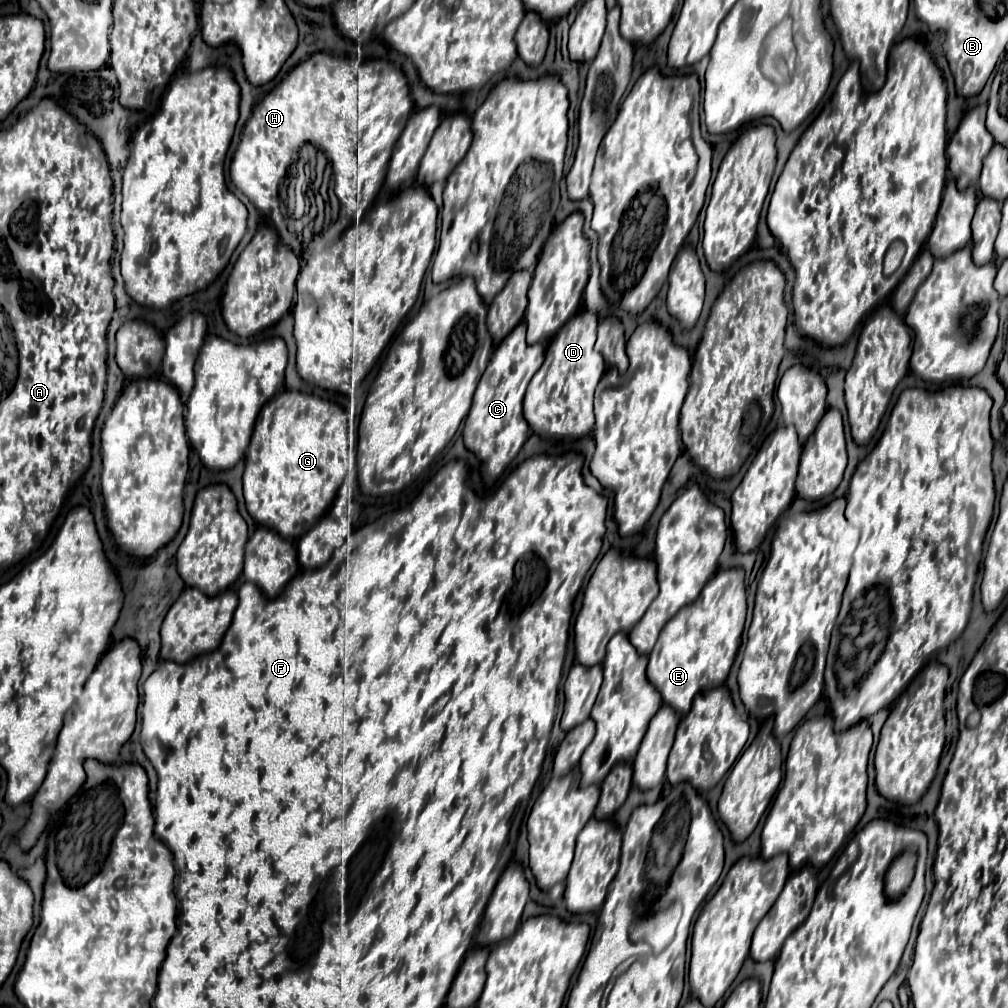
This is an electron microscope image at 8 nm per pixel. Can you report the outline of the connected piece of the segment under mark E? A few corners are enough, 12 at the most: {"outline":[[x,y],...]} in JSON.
{"outline":[[718,570],[660,630],[648,680],[686,714],[724,684],[744,570]]}

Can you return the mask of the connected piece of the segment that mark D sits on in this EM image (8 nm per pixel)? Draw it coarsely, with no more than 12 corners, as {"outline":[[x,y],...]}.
{"outline":[[574,314],[524,396],[540,436],[592,432],[598,316]]}

